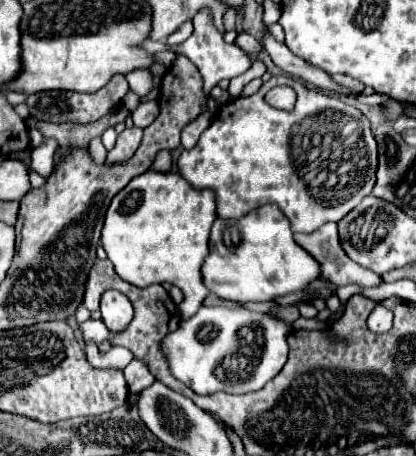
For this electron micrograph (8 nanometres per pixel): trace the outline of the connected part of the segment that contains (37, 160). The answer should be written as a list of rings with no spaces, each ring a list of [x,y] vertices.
[[[44,137],[42,145],[31,153],[30,167],[42,177],[47,178],[54,168],[53,155],[58,147],[55,139]]]

